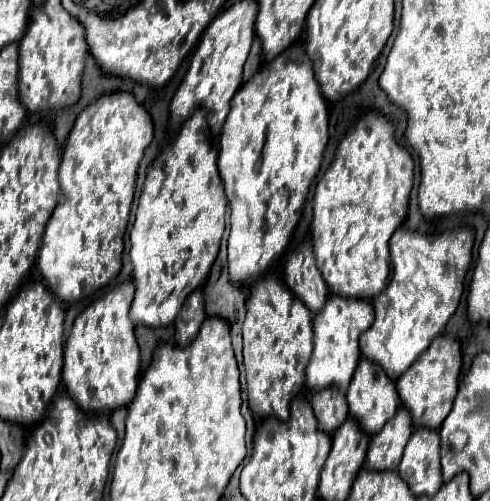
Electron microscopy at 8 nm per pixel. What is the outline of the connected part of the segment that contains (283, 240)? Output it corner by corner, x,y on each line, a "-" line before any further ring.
293,44
289,46
281,56
277,56
273,62
265,62
261,72
245,82
233,96
231,100
231,110
229,110
229,116
223,124
223,130
221,130
221,152
219,152
219,174
223,178
223,184
225,184
225,194
227,194
227,202
229,202
229,208
231,208
231,232
229,232
229,278
233,282
253,282
257,278
261,278
263,272
269,270
269,266
283,254
285,246
289,244
289,238
301,218
301,208
303,208
303,202
305,202
305,196
309,192
309,186
313,182
313,178
317,176
319,172
319,166
321,166
321,156
323,156
323,150
325,150
325,144
329,140
329,132
327,132
327,102
323,98
323,94
319,92
319,84
315,80
315,74
311,72
311,60
307,60
307,54
305,54
305,48
301,44

